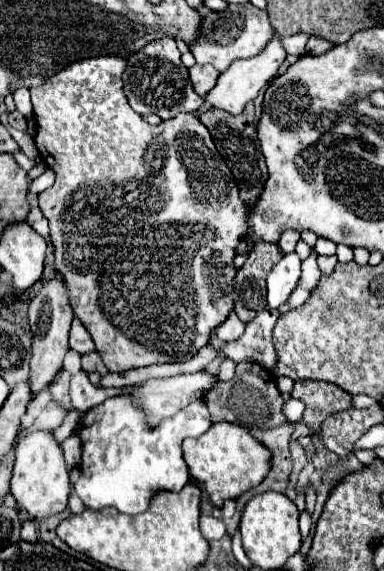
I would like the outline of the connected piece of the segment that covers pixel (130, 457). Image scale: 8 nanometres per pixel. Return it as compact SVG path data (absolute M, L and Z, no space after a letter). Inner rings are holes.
M107 398L87 410L79 422L77 434L83 440L83 458L79 466L81 474L73 488L87 508L113 506L123 514L139 514L149 506L149 498L155 490L179 492L189 482L181 442L187 436L201 436L209 428L211 420L203 400L193 400L187 408L171 418L163 418L153 428L135 398Z

